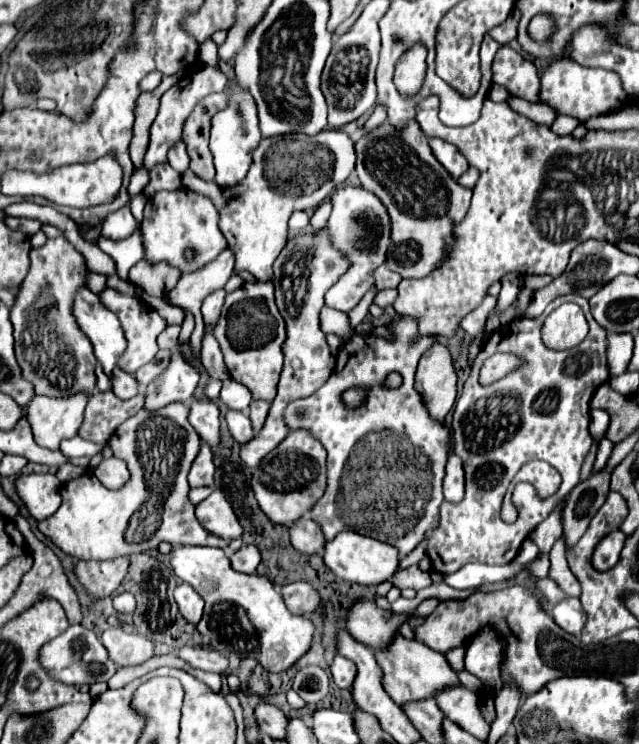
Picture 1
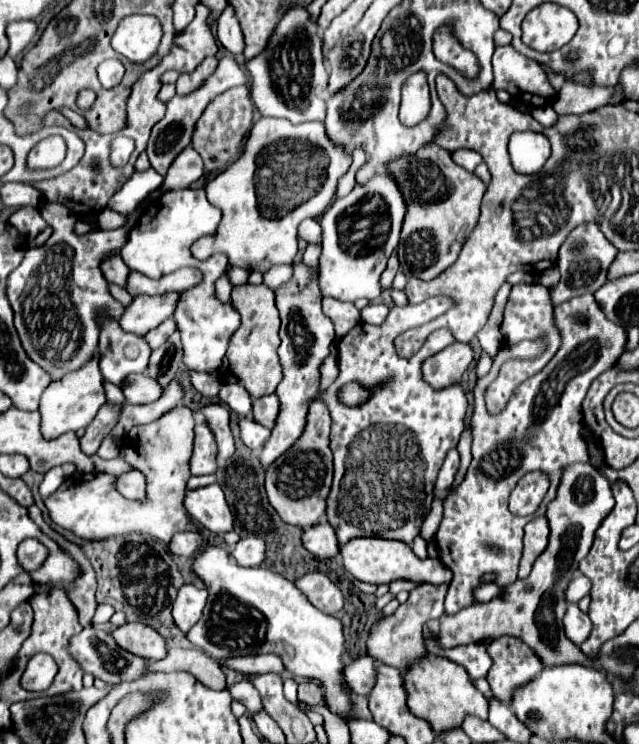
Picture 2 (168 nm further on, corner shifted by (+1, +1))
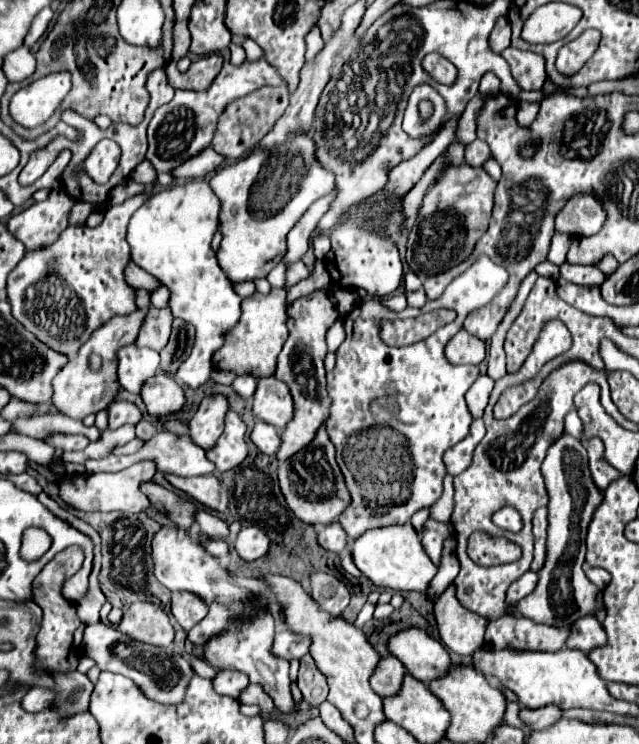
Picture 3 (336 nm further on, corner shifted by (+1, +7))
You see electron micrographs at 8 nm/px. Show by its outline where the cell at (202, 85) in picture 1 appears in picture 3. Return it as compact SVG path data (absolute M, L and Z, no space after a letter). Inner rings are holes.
M263 58L253 60L253 62L245 60L239 66L225 60L221 72L215 76L213 84L207 90L203 90L203 92L177 90L175 98L169 104L161 106L149 124L147 160L155 166L157 172L171 172L175 166L179 166L181 162L185 162L187 158L195 156L197 152L201 152L203 148L207 148L211 144L217 118L221 116L221 112L225 110L225 106L229 102L265 86L265 84L267 86L281 84L279 74L275 72L275 68L271 64L267 64L267 60L263 60Z

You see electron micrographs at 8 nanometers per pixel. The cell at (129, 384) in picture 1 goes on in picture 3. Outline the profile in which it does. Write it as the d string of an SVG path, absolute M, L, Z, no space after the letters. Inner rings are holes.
M155 374L149 378L143 384L141 398L147 406L147 412L157 418L177 414L185 402L183 388L167 374Z

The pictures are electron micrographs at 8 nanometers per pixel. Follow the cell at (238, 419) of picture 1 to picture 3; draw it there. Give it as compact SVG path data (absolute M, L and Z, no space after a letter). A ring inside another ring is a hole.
M255 420L251 440L263 454L269 454L269 456L275 454L277 448L279 448L279 432L275 430L275 426L261 422L261 420Z

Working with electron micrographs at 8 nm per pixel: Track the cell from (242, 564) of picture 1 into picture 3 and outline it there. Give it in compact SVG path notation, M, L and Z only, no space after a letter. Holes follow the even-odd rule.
M259 526L241 528L237 542L235 542L235 550L243 560L257 560L267 554L269 538Z

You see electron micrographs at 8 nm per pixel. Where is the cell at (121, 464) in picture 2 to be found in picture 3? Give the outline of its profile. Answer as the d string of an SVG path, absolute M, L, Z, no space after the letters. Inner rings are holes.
M199 508L195 512L195 524L197 524L197 530L209 538L227 538L229 536L229 530L227 530L227 522L223 522L221 518L209 514L207 510Z

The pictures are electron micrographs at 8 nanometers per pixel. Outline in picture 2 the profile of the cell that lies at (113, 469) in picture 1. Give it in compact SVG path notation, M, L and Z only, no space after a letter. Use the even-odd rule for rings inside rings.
M139 470L121 474L117 480L117 488L129 500L143 500L145 498L145 476Z

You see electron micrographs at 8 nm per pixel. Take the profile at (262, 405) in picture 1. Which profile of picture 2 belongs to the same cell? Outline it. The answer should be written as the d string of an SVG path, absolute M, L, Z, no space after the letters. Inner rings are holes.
M269 394L269 396L253 400L253 416L259 424L263 424L267 428L273 428L275 420L277 420L277 414L279 414L277 394Z

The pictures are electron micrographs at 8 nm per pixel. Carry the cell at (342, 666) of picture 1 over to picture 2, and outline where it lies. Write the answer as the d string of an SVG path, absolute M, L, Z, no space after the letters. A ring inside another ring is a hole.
M371 656L357 658L345 668L345 680L355 694L369 696L369 692L375 686L375 678L377 670L375 670L375 660Z

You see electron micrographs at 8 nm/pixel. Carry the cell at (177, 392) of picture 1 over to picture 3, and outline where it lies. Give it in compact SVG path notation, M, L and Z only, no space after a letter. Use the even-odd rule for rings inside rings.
M125 400L111 402L111 406L109 406L109 428L111 430L115 430L123 424L137 424L141 420L143 420L143 414L133 402L125 402Z

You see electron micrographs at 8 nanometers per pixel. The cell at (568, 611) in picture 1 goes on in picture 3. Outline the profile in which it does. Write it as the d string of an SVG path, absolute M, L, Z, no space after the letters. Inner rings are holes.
M593 614L581 616L571 624L571 634L565 642L567 648L577 648L583 652L589 652L591 648L603 646L605 644L605 630L603 626L597 622L597 618Z

